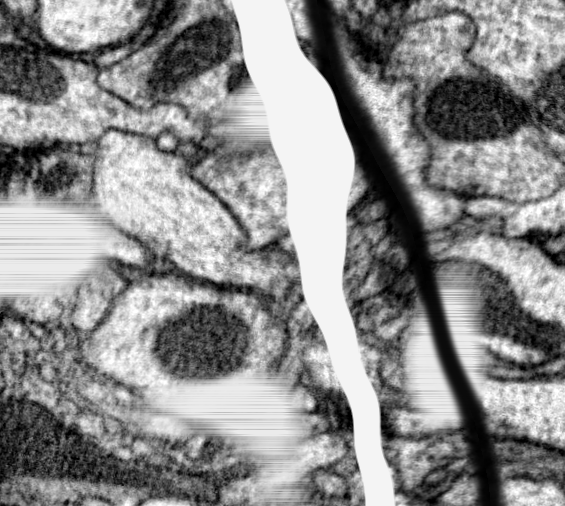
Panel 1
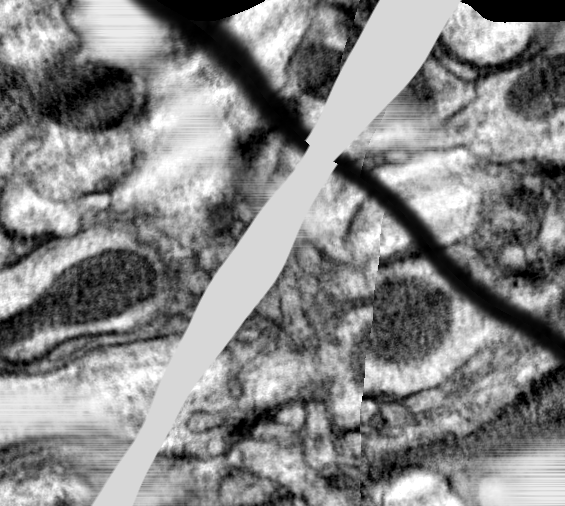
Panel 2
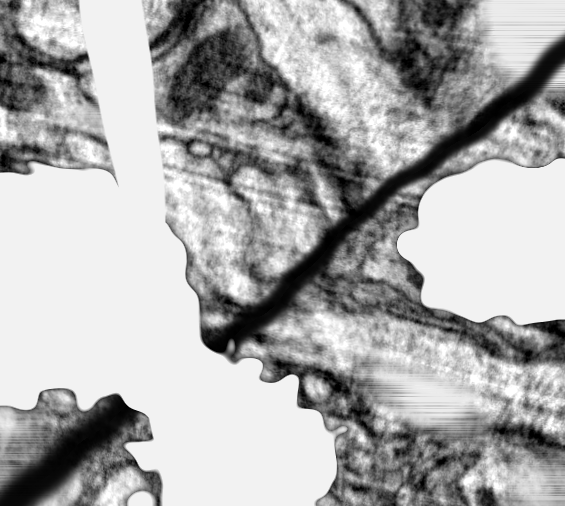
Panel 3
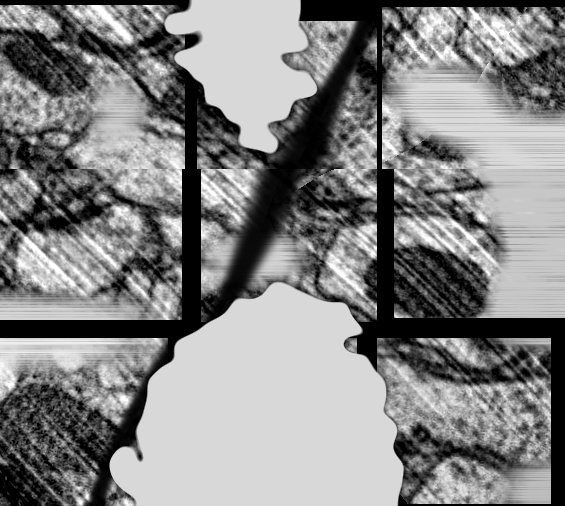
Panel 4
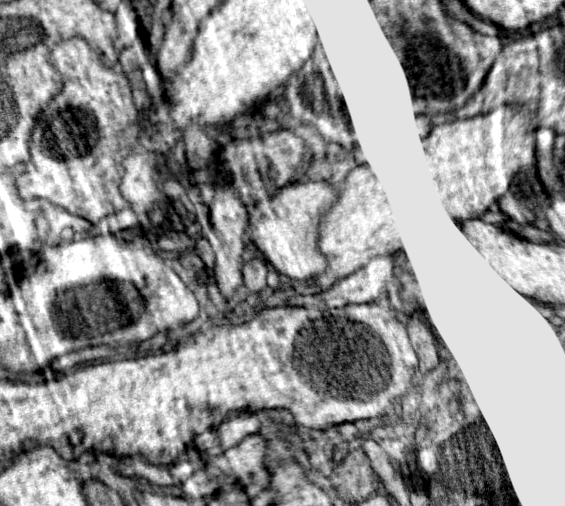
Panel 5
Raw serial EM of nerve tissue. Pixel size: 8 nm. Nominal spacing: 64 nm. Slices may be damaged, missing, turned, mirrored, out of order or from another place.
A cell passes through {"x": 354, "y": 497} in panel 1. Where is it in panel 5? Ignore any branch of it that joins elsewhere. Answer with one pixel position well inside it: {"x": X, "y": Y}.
{"x": 206, "y": 482}

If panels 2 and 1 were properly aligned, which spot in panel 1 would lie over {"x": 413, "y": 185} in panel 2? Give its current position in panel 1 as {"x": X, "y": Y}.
{"x": 147, "y": 172}

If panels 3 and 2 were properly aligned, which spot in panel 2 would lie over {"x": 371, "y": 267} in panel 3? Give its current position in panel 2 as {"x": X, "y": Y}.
{"x": 199, "y": 278}

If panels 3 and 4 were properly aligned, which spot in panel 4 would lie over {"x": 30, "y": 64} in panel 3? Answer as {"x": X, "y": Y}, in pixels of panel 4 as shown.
{"x": 81, "y": 49}

